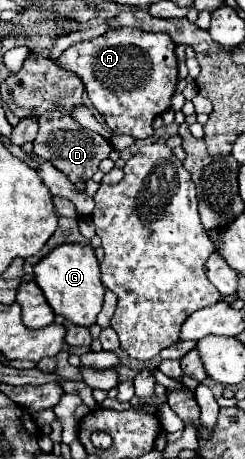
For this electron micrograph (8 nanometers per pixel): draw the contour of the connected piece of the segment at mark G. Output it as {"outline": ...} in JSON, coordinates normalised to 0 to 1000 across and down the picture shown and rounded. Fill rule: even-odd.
{"outline":[[[241,534],[192,560],[143,577],[143,617],[167,625],[192,660],[224,686],[257,686],[282,704],[322,712],[371,712],[396,699],[396,686],[420,669],[429,621],[412,612],[404,573],[371,534]]]}

